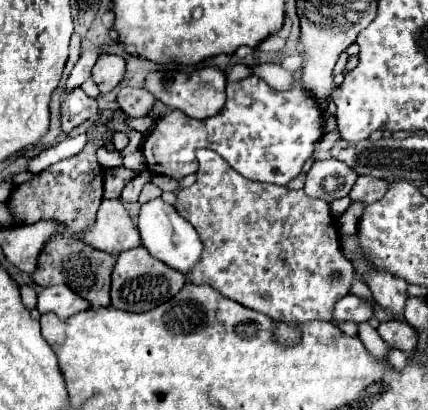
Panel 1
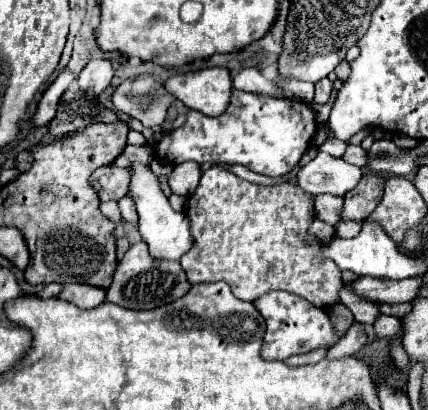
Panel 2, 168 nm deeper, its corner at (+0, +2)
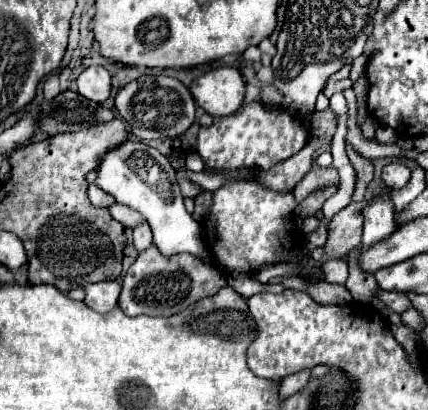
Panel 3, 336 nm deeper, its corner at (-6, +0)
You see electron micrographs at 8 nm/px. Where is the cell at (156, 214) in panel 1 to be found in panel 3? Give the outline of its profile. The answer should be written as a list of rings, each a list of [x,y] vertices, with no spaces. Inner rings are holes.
[[[126,140],[126,144],[118,146],[114,152],[108,152],[102,158],[96,182],[100,184],[100,188],[112,194],[116,202],[138,210],[146,218],[154,234],[154,244],[164,256],[192,254],[202,262],[208,260],[204,232],[200,224],[184,208],[182,194],[176,184],[176,170],[170,166],[168,158],[160,154],[156,148],[144,142]]]

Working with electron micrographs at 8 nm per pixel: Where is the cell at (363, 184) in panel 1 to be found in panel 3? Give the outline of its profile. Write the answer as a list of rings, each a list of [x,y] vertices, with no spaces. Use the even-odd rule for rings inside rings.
[[[370,200],[364,202],[352,202],[346,208],[342,208],[330,222],[328,228],[328,242],[326,242],[326,252],[330,258],[346,258],[348,250],[354,246],[360,246],[360,236],[362,236],[362,224],[364,216],[362,210],[364,206],[370,204]]]

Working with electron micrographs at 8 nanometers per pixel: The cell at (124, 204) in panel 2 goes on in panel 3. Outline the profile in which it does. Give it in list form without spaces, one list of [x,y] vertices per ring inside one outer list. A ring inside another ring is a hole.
[[[142,222],[142,224],[138,224],[138,226],[134,228],[134,246],[136,246],[138,252],[142,252],[142,250],[146,250],[150,244],[152,244],[150,226],[148,226],[146,222]]]

